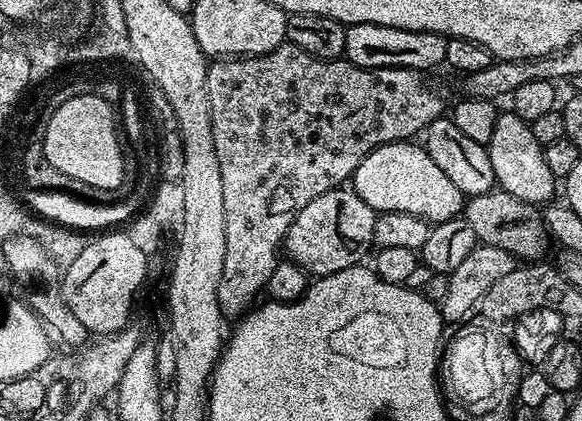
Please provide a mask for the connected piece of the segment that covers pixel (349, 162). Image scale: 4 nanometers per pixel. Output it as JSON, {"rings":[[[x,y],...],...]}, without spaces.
{"rings":[[[283,43],[280,47],[259,57],[228,57],[209,62],[206,71],[208,107],[212,113],[212,139],[216,145],[216,159],[220,165],[220,180],[224,183],[224,219],[226,220],[224,223],[226,254],[224,271],[220,275],[218,302],[227,318],[241,318],[263,296],[268,279],[280,260],[279,254],[275,254],[276,249],[278,247],[279,250],[280,244],[285,240],[294,214],[308,207],[308,203],[312,203],[316,195],[324,195],[324,191],[345,186],[353,178],[356,167],[377,145],[417,138],[414,137],[417,133],[419,136],[436,118],[443,116],[441,95],[436,90],[429,89],[422,82],[422,77],[423,74],[417,69],[365,69],[356,67],[345,59],[321,61],[319,57],[308,55],[300,51],[300,47],[289,43]]]}

